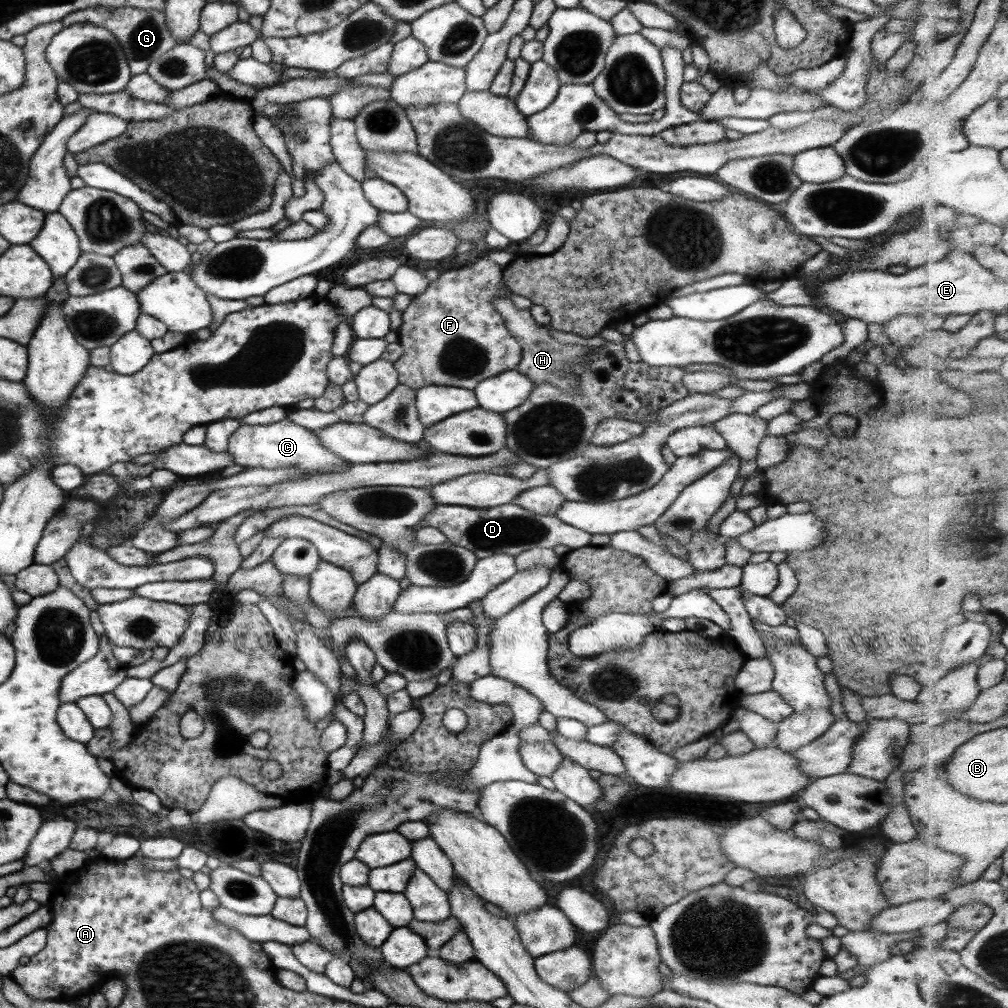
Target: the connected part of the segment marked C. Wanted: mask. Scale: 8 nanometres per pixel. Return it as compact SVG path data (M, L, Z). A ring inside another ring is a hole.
M285 418L272 424L240 425L229 438L228 450L234 464L246 468L296 468L298 470L320 470L324 466L342 466L346 461L324 448L315 431L308 430Z

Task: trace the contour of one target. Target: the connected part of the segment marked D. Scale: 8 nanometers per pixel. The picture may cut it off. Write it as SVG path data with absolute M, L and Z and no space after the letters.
M514 502L488 509L436 505L430 513L424 515L424 519L420 519L420 526L432 526L440 530L452 544L468 548L478 559L486 558L492 553L506 553L515 557L534 547L554 548L563 544L570 550L576 550L591 544L591 535L587 532L564 524L555 515L534 514Z

